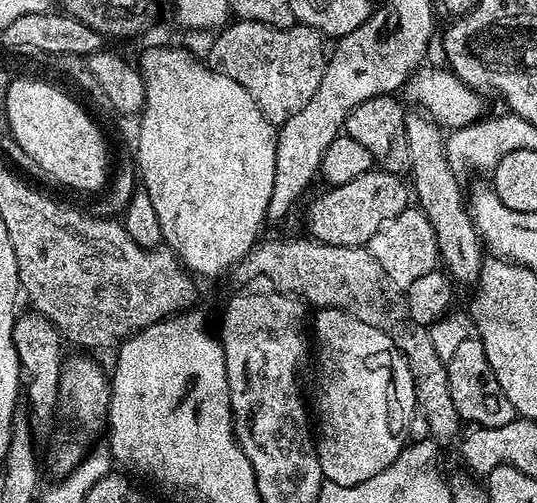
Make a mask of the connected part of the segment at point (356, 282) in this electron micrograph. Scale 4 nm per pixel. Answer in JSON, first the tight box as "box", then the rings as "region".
{"box":[230,239,462,439],"region":[[[307,239],[308,241],[264,241],[261,240],[259,243],[252,246],[252,250],[247,253],[241,261],[231,270],[230,277],[233,277],[238,284],[244,285],[240,287],[247,287],[251,292],[254,293],[266,293],[269,290],[275,291],[277,293],[291,293],[301,299],[303,299],[309,306],[316,305],[315,307],[327,307],[329,309],[346,309],[349,311],[355,311],[360,320],[370,323],[370,327],[378,327],[382,332],[391,339],[392,342],[398,347],[400,354],[406,359],[406,363],[410,367],[412,372],[412,378],[414,379],[414,387],[416,388],[416,404],[418,406],[419,412],[422,414],[424,412],[424,421],[428,424],[428,429],[433,438],[441,439],[440,437],[452,437],[455,438],[457,434],[461,432],[462,422],[458,411],[454,407],[454,399],[450,399],[450,383],[448,382],[448,367],[445,358],[440,357],[440,353],[436,350],[436,345],[432,342],[432,337],[427,328],[418,323],[414,323],[414,319],[410,319],[410,311],[408,310],[407,303],[404,302],[403,296],[394,288],[394,286],[389,283],[387,275],[382,271],[382,267],[378,267],[378,259],[374,259],[374,255],[370,255],[367,248],[361,247],[359,245],[324,245],[320,241],[315,239]]]}

